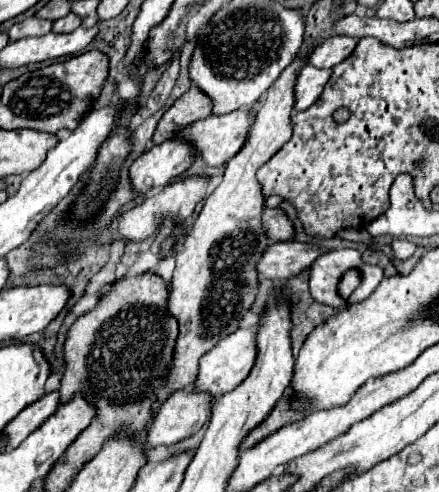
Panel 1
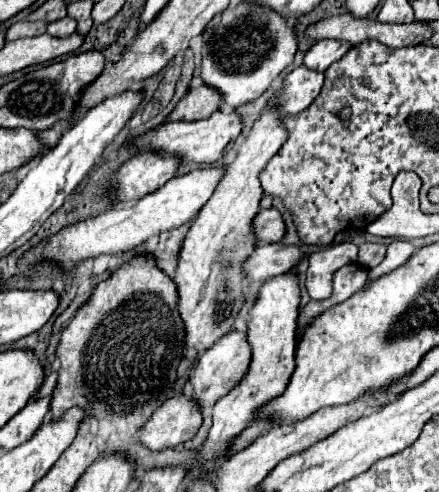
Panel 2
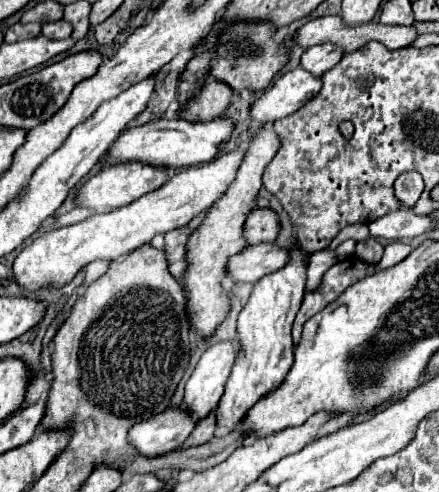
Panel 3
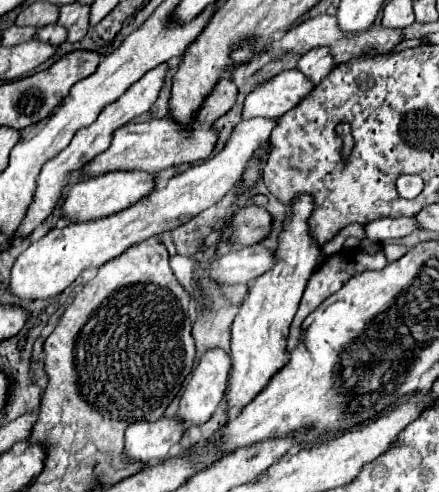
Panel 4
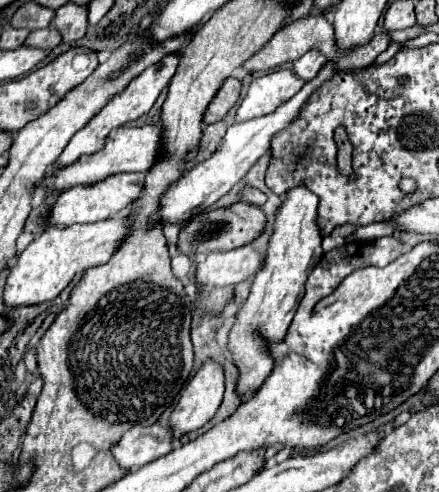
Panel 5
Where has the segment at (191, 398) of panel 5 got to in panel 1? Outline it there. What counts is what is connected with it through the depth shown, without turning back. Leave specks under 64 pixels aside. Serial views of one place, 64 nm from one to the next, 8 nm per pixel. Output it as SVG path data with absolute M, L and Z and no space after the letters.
M258 326L238 328L234 334L220 340L220 344L216 344L210 352L206 352L200 360L200 374L196 380L196 388L202 392L210 392L214 398L222 396L224 392L234 390L250 374L250 370L254 366L254 360L258 354L256 332L258 332Z

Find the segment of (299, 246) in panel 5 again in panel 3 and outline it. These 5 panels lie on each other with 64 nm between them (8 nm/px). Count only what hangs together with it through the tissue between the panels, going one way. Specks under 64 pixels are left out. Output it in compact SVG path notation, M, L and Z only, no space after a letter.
M298 248L290 250L290 262L256 282L248 304L238 316L238 338L242 352L236 358L236 366L226 382L226 392L216 408L216 426L234 430L246 416L246 412L266 394L274 392L286 378L294 364L292 322L300 310L306 288L306 258Z

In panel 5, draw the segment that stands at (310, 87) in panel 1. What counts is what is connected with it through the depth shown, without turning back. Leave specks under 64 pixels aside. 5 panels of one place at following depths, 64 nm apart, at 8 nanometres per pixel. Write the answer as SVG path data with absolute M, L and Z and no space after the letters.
M278 70L266 76L254 78L254 82L248 88L246 98L242 100L238 108L236 122L270 114L280 104L288 102L302 86L304 86L304 80L300 80L294 74L294 70Z

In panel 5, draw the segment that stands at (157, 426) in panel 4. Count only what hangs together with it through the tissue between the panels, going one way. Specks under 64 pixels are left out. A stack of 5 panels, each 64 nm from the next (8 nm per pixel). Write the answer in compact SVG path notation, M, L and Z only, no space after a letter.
M168 424L138 426L124 432L122 440L112 448L112 454L122 468L136 470L168 454L174 448L172 442L174 436Z

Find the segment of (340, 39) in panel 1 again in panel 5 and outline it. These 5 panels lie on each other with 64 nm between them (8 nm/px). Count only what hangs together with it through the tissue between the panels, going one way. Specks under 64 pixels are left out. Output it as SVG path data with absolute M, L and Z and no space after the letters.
M310 50L310 52L306 52L302 58L298 58L292 68L294 68L294 72L296 72L304 82L308 82L308 80L312 80L314 76L318 76L320 68L324 68L326 62L328 62L328 58L326 58L320 50Z

